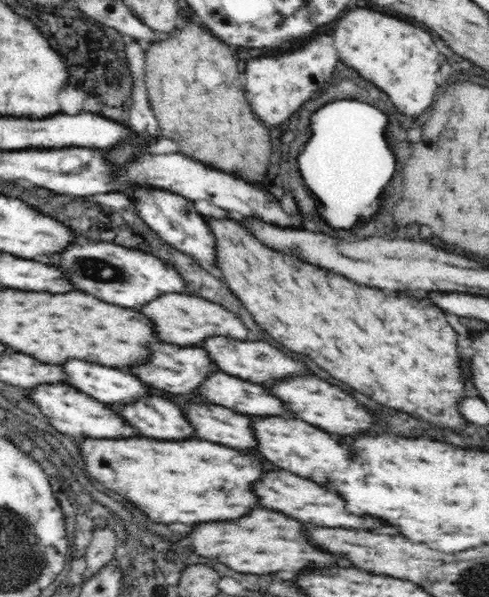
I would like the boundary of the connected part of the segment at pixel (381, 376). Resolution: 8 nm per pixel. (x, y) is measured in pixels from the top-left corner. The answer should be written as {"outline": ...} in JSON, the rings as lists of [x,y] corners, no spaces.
{"outline":[[[233,216],[225,217],[222,219],[211,218],[206,219],[211,232],[215,234],[217,251],[217,263],[216,266],[223,272],[223,278],[228,283],[228,292],[235,293],[241,303],[251,311],[253,319],[271,335],[275,337],[277,341],[283,343],[283,347],[287,347],[289,351],[295,351],[295,353],[305,353],[309,355],[321,369],[325,369],[331,377],[347,383],[349,387],[353,387],[355,391],[359,393],[365,393],[369,395],[373,401],[385,405],[385,407],[391,407],[391,409],[399,409],[399,411],[405,411],[405,413],[413,413],[417,415],[419,419],[423,421],[429,421],[437,427],[443,427],[443,429],[451,429],[455,433],[461,433],[467,425],[465,425],[465,419],[461,417],[459,413],[459,399],[465,397],[465,383],[463,383],[463,365],[461,365],[461,357],[457,353],[457,333],[451,329],[451,325],[447,323],[445,319],[445,313],[435,307],[431,301],[427,299],[413,299],[413,297],[401,297],[401,295],[385,295],[381,289],[371,289],[371,287],[359,287],[357,283],[353,283],[351,279],[345,279],[341,275],[335,275],[331,271],[323,271],[319,267],[313,267],[297,257],[291,257],[291,255],[279,255],[277,251],[271,251],[269,247],[265,247],[261,241],[257,241],[253,235],[249,235],[249,231],[245,231],[239,223],[233,221]]]}

